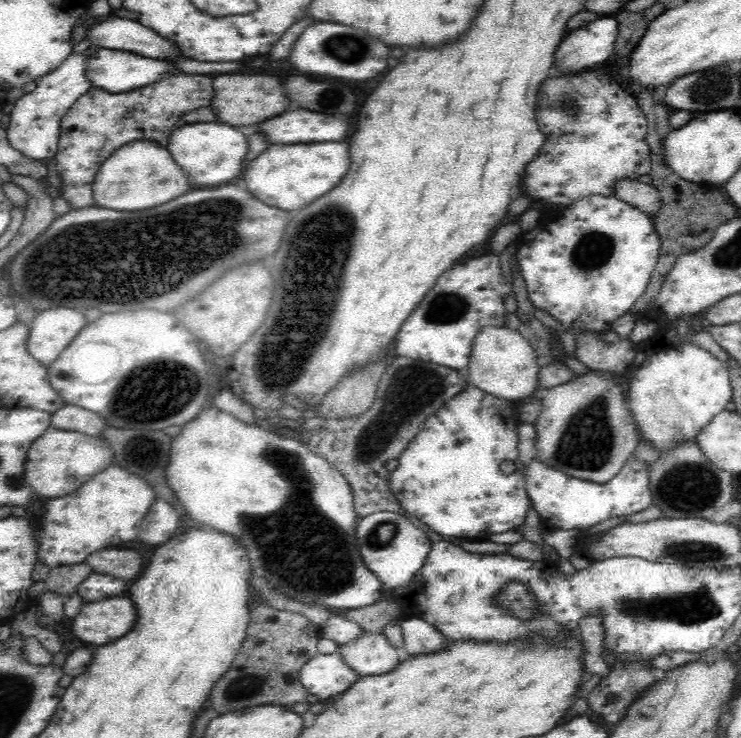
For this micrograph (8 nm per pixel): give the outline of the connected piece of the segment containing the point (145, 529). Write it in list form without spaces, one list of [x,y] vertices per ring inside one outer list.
[[[161,495],[154,498],[150,506],[138,538],[146,544],[166,544],[180,532],[180,520],[174,507],[161,499]]]

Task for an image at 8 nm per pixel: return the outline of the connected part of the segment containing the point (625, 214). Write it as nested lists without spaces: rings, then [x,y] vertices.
[[[597,194],[578,198],[572,206],[566,206],[566,210],[564,210],[564,212],[559,212],[559,214],[558,220],[550,222],[548,226],[538,224],[537,227],[526,231],[526,234],[524,234],[524,236],[526,236],[524,240],[528,240],[528,242],[516,252],[516,262],[518,262],[518,268],[520,268],[520,276],[522,276],[524,282],[526,282],[528,298],[530,302],[532,302],[533,307],[542,308],[544,312],[548,312],[555,321],[560,322],[564,330],[571,334],[577,331],[588,331],[602,336],[604,332],[610,332],[610,330],[612,330],[614,322],[616,322],[620,316],[624,316],[624,314],[629,312],[632,304],[644,294],[646,286],[648,286],[648,282],[650,282],[650,274],[652,274],[652,270],[654,270],[654,266],[656,266],[658,257],[660,256],[660,241],[654,225],[652,224],[652,216],[626,204],[616,196],[598,196]]]

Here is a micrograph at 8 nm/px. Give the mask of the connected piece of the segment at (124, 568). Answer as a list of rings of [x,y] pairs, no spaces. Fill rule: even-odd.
[[[98,550],[86,558],[86,562],[94,568],[98,574],[110,574],[114,578],[119,578],[131,582],[140,576],[144,562],[138,552],[134,550]]]

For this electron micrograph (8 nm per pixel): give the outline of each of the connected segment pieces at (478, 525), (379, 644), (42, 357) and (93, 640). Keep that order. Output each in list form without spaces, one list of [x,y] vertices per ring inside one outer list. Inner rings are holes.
[[[469,383],[469,387],[466,390],[462,390],[460,394],[456,394],[455,397],[450,399],[450,402],[446,402],[440,410],[437,410],[434,414],[431,414],[421,424],[418,434],[409,442],[406,450],[402,451],[402,454],[398,456],[398,465],[395,470],[390,473],[389,485],[390,492],[396,497],[402,510],[405,510],[406,514],[422,520],[426,526],[430,526],[436,534],[440,536],[454,536],[454,538],[472,538],[476,540],[487,540],[490,536],[495,534],[502,534],[502,532],[510,532],[510,530],[516,530],[521,525],[524,525],[526,514],[531,506],[526,489],[525,489],[525,466],[520,461],[518,452],[518,425],[522,422],[518,419],[518,408],[514,401],[504,400],[491,394],[487,394],[476,388]],[[503,462],[513,462],[514,472],[512,474],[504,474],[500,469]]]
[[[364,631],[360,634],[360,638],[342,644],[338,648],[337,652],[342,655],[342,659],[360,677],[392,672],[400,664],[398,652],[402,654],[401,650],[388,643],[383,634]]]
[[[70,308],[44,310],[29,327],[29,354],[44,367],[50,367],[86,327],[86,318]]]
[[[113,597],[101,602],[86,602],[72,620],[76,638],[88,646],[110,644],[134,628],[136,607],[130,598]]]

